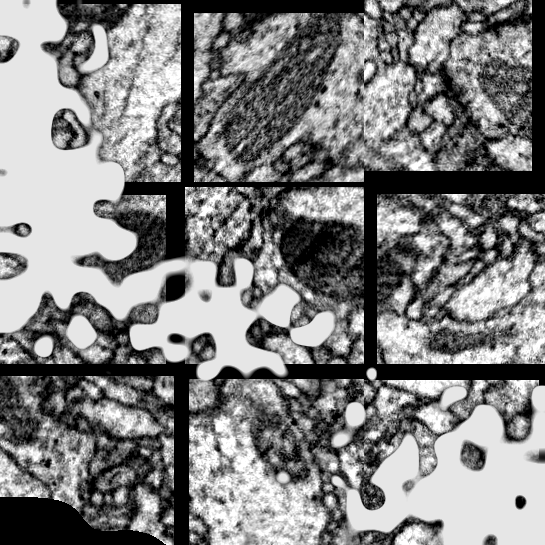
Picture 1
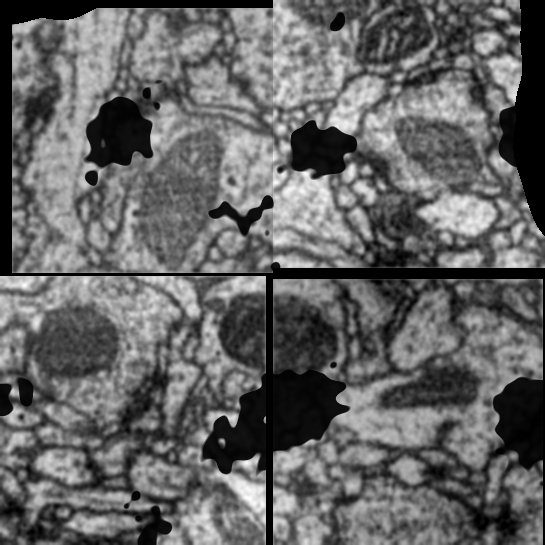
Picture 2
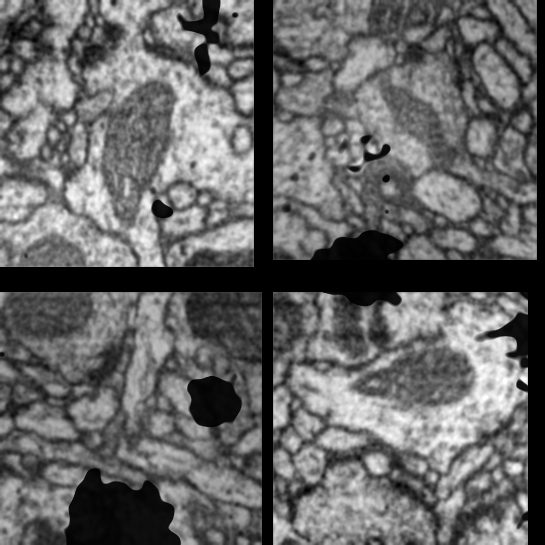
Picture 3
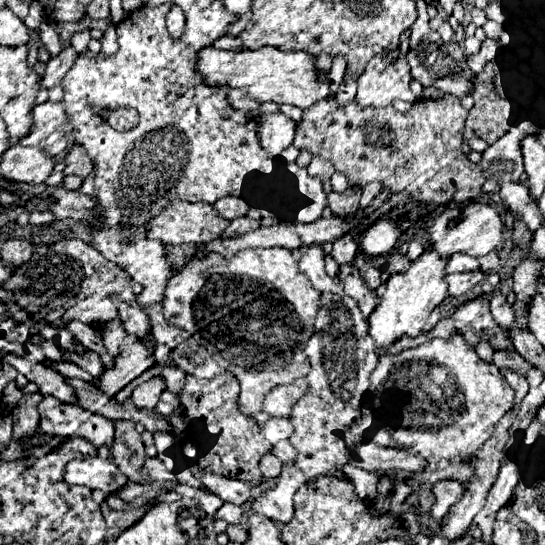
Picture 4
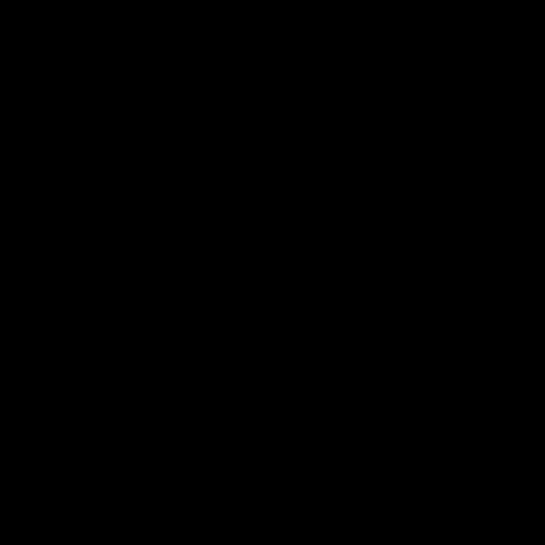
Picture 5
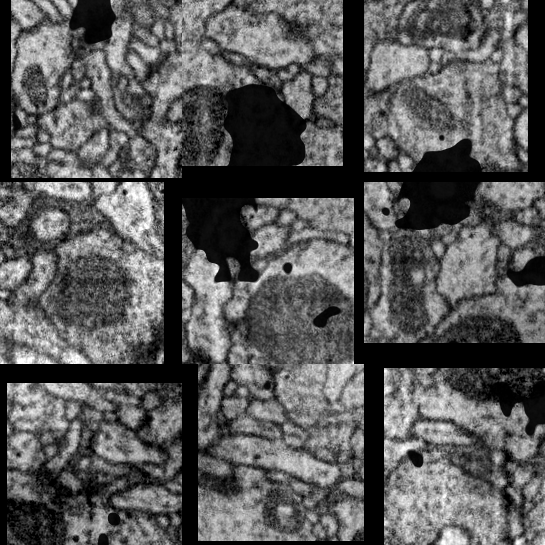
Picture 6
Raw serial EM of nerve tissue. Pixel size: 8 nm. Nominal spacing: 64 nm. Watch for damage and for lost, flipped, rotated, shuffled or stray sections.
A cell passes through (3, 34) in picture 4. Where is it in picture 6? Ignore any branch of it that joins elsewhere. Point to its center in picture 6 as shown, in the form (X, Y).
(20, 7)

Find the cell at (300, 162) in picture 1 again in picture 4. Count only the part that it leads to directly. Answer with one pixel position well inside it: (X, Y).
(230, 207)

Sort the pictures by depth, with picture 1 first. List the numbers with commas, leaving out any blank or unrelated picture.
1, 2, 3, 6, 4

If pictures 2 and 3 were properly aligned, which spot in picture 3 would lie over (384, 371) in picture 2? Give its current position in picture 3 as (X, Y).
(352, 358)

